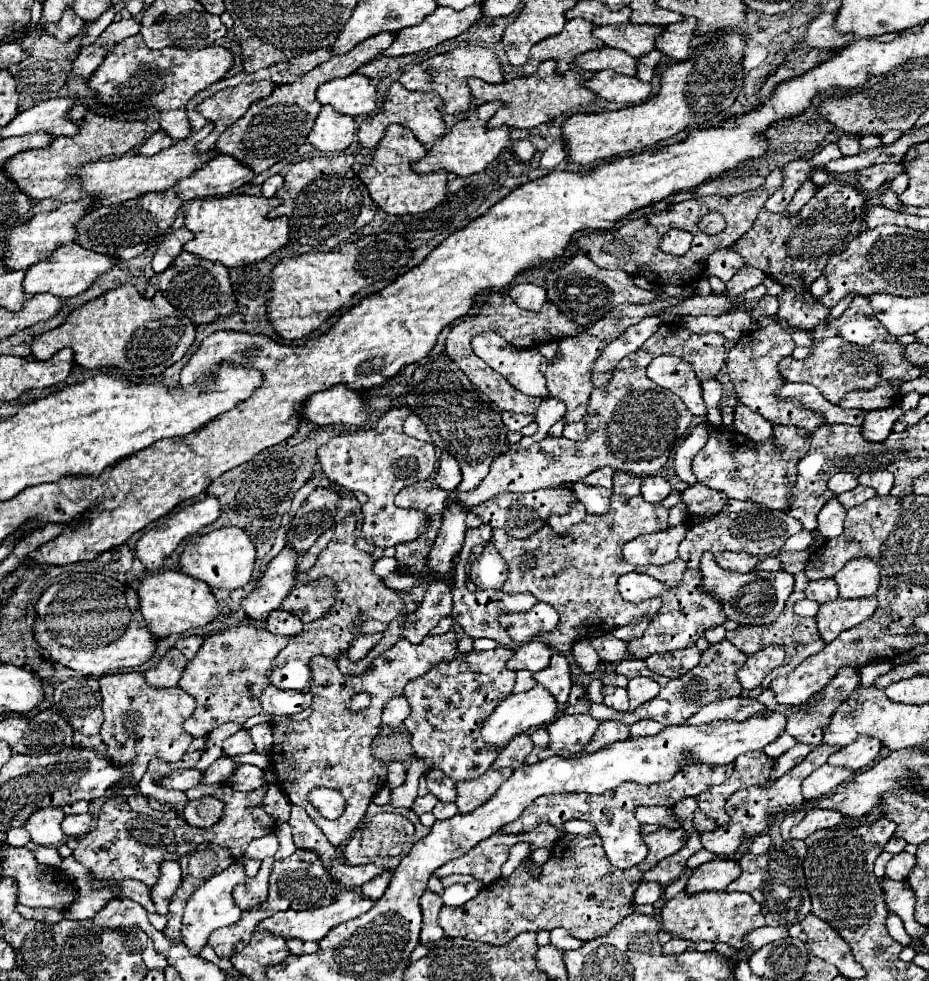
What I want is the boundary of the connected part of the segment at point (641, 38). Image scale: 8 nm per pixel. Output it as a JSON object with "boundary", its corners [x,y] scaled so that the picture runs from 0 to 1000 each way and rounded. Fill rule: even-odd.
{"boundary":[[[667,23],[667,25],[639,28],[637,34],[644,40],[648,40],[654,48],[670,50],[680,58],[691,58],[704,50],[704,42],[713,34],[713,30],[708,25]]]}

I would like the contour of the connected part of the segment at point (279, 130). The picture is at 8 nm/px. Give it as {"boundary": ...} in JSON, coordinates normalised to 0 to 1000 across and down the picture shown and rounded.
{"boundary":[[[424,34],[403,36],[400,40],[385,44],[379,52],[375,52],[370,56],[360,56],[355,62],[351,62],[351,64],[338,68],[334,74],[321,78],[316,85],[299,87],[291,99],[284,99],[284,101],[278,101],[276,105],[271,105],[271,109],[265,113],[265,117],[237,138],[237,142],[233,144],[233,154],[241,156],[241,158],[250,158],[256,166],[269,170],[273,176],[282,176],[288,170],[293,170],[295,166],[314,158],[323,148],[329,146],[332,136],[338,127],[338,121],[342,119],[342,115],[347,111],[347,107],[338,99],[342,87],[347,87],[360,78],[379,76],[385,68],[394,66],[396,62],[407,58],[413,50],[418,50],[418,46],[422,46],[424,38],[426,38]]]}

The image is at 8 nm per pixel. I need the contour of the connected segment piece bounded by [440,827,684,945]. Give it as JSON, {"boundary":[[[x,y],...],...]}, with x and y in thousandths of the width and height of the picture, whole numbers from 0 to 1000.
{"boundary":[[[716,843],[691,851],[698,861],[698,874],[691,882],[680,886],[661,884],[650,865],[644,849],[639,851],[605,851],[592,867],[590,880],[583,884],[581,896],[568,892],[567,876],[545,896],[534,896],[521,904],[510,916],[495,925],[476,925],[474,945],[480,955],[499,955],[527,963],[543,963],[547,957],[562,949],[592,949],[607,945],[616,955],[637,959],[654,953],[674,933],[682,931],[682,910],[691,898],[691,890],[702,886],[715,874],[721,874],[736,861],[736,846]]]}

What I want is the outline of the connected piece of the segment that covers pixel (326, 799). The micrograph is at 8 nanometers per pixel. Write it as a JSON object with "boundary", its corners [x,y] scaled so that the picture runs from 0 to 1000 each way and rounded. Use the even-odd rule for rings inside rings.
{"boundary":[[[342,802],[334,807],[333,815],[353,836],[364,835],[370,829],[370,812],[366,810],[366,806]]]}

